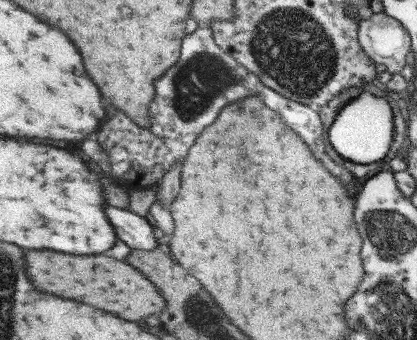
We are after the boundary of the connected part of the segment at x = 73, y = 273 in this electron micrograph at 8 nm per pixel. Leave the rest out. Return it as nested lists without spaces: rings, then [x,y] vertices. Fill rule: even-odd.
[[[30,251],[26,261],[30,279],[42,291],[90,303],[94,307],[118,313],[128,321],[142,321],[148,315],[168,309],[168,299],[164,297],[160,287],[127,261],[124,263],[106,255],[70,255],[60,251]]]

